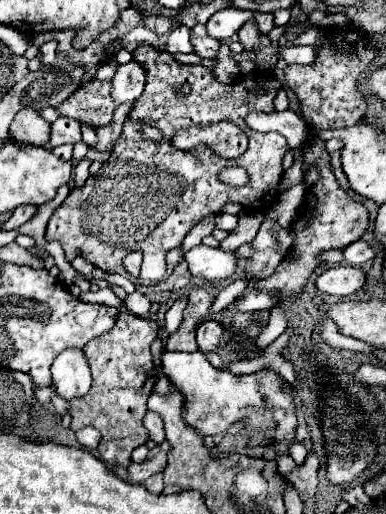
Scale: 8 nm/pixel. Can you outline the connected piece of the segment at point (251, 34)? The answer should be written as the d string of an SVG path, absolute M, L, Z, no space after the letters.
M255 20L247 22L247 24L239 30L237 38L239 38L239 42L241 42L241 46L243 46L245 50L257 50L257 48L261 46L261 32L259 32L259 28L257 28L257 22L255 22Z

